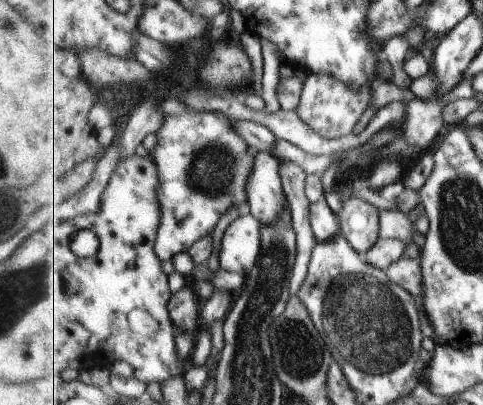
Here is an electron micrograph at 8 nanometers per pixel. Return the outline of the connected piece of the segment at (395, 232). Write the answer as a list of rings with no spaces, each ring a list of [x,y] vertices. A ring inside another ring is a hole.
[[[399,208],[381,210],[379,214],[380,238],[403,240],[405,244],[411,244],[417,236],[417,230],[413,220]]]

